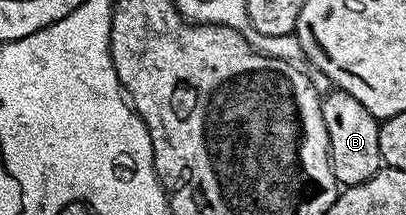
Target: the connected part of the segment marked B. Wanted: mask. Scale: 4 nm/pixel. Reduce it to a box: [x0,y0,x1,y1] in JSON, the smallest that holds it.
[320,90,382,186]

